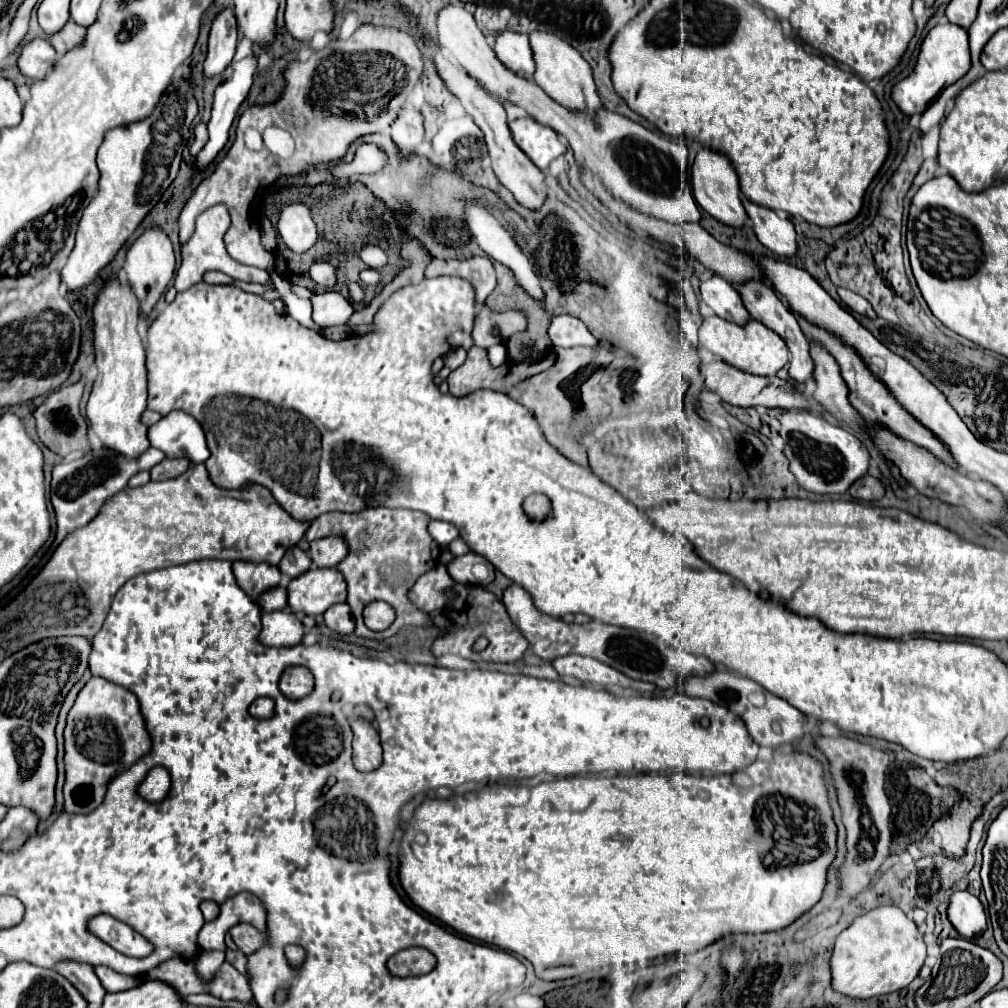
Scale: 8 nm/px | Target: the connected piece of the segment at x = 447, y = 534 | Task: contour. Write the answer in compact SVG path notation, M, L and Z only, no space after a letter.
M431 521L431 523L429 523L429 535L435 539L435 543L437 543L439 547L445 547L445 545L449 545L453 539L459 537L459 531L457 531L457 527L453 527L453 525L447 523L447 521Z

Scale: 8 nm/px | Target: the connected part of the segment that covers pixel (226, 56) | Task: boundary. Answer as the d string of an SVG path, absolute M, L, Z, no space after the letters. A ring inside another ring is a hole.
M229 5L221 9L211 23L209 53L205 59L207 77L213 77L225 71L225 67L231 63L235 55L235 43L237 43L237 19L235 19L233 7Z

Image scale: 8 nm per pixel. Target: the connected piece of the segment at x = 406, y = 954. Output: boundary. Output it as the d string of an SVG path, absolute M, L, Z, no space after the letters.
M409 947L405 951L399 951L387 961L389 973L395 977L413 977L413 975L425 975L435 967L435 955L429 953L423 947Z

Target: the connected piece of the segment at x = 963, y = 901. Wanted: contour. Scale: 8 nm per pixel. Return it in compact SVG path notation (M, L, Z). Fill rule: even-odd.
M957 891L951 895L947 917L951 925L959 931L959 935L965 939L971 939L979 931L987 929L987 915L983 911L983 905L969 891Z

